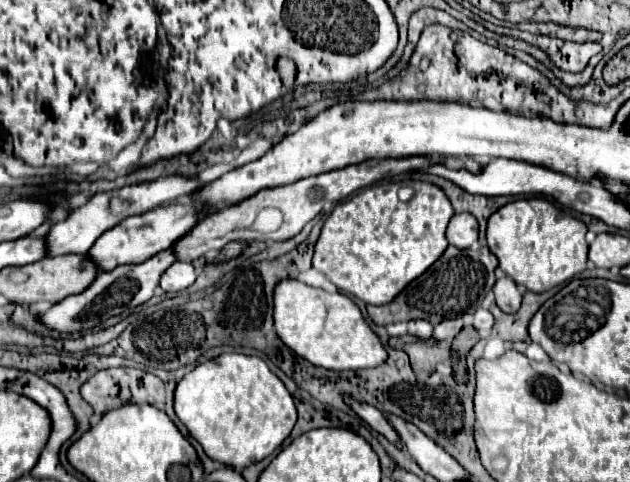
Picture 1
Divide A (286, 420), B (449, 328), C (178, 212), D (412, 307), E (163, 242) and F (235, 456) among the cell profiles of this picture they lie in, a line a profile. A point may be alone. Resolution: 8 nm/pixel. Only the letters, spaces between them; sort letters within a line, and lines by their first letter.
A F
B
C E
D

